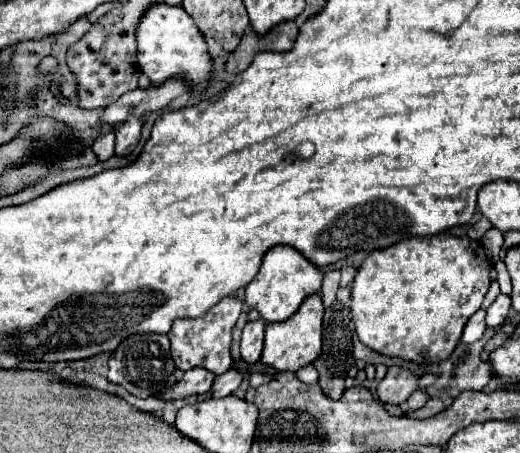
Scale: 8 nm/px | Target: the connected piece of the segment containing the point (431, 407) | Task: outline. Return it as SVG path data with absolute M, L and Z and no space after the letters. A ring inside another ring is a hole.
M431 398L423 408L419 408L419 410L415 410L415 412L405 412L403 416L407 416L407 418L415 418L415 420L421 420L421 418L431 418L431 416L435 416L437 412L441 412L445 406L443 406L443 402L439 400L439 398Z

